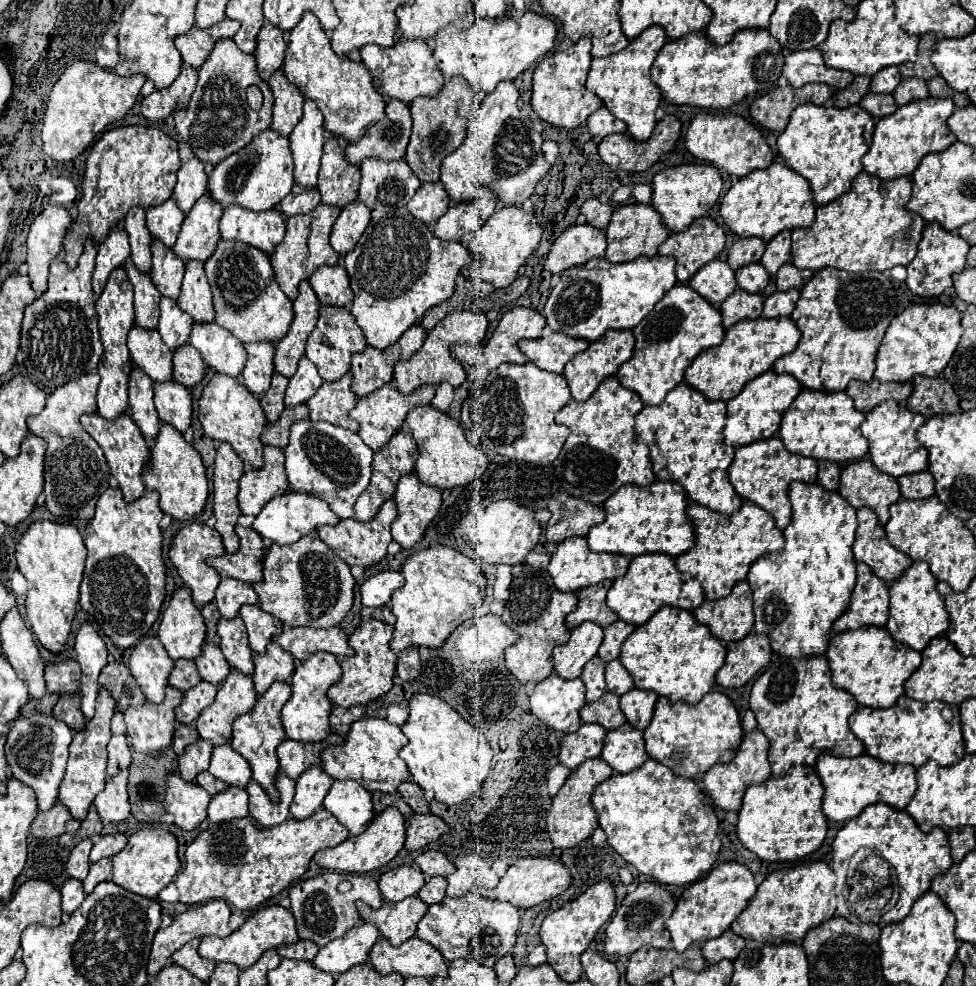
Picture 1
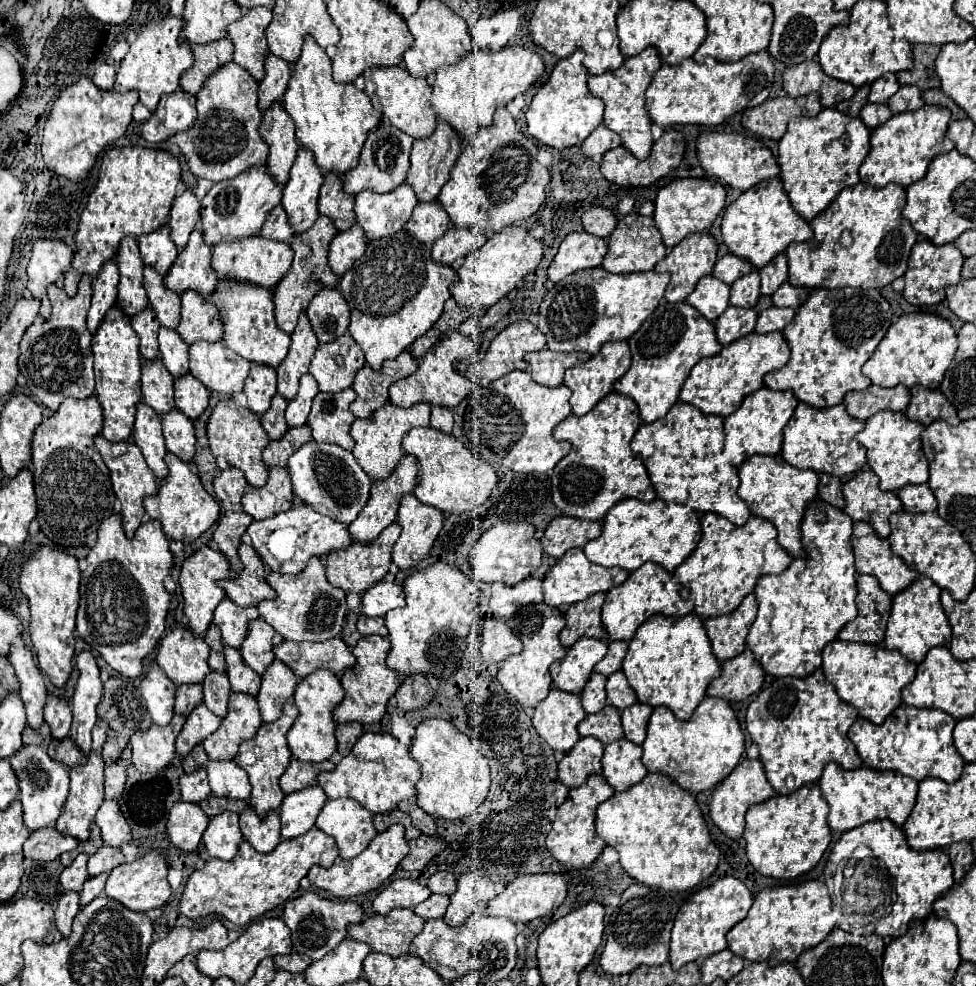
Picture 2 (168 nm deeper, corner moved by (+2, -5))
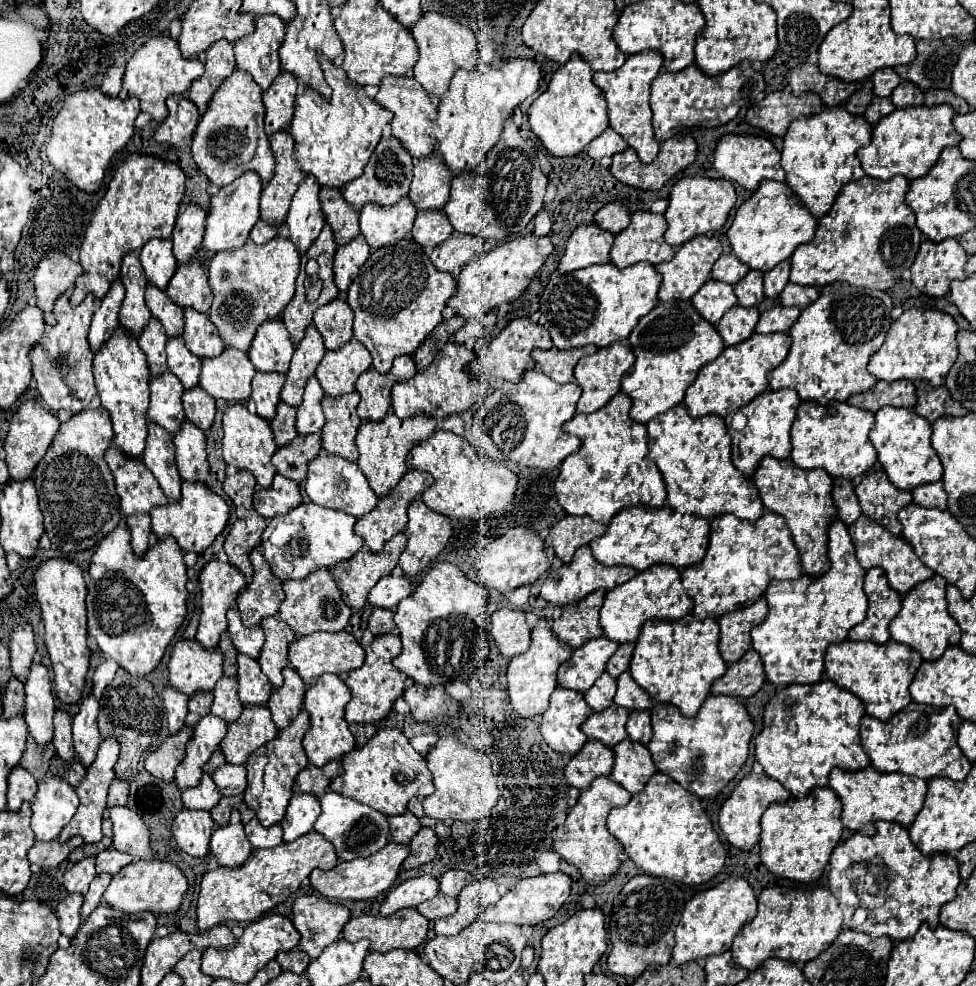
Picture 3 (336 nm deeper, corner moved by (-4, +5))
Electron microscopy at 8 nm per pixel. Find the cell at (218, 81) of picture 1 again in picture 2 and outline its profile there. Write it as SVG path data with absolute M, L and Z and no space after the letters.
M231 61L213 73L197 95L197 111L197 123L173 135L195 177L217 183L233 179L249 167L267 163L269 147L259 135L261 113L257 109L257 83L245 69Z

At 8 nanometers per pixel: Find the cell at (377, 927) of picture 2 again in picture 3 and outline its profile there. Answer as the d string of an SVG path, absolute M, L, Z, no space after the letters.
M413 907L401 909L395 915L383 917L383 915L361 915L361 917L353 917L345 927L343 927L343 937L347 941L359 941L359 939L369 939L371 941L371 951L379 951L379 953L387 953L391 949L417 949L425 937L427 937L427 927L429 921Z

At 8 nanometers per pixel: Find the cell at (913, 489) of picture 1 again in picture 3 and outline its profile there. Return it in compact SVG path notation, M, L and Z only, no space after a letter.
M937 481L937 483L925 483L925 485L913 489L913 501L917 505L923 505L923 507L945 509L945 505L947 505L947 493L943 491L941 481Z

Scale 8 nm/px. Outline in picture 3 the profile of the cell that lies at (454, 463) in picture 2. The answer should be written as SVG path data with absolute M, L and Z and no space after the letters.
M435 431L427 441L419 441L409 453L409 467L429 471L435 483L421 495L429 509L457 519L477 519L503 511L513 499L517 487L517 475L501 463L489 457L477 455L471 443L451 431Z

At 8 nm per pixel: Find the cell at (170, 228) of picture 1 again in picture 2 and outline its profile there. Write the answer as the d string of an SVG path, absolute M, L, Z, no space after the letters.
M169 227L157 229L157 233L147 233L137 239L141 259L145 267L153 267L161 277L167 275L173 261L177 259L177 247L169 237Z

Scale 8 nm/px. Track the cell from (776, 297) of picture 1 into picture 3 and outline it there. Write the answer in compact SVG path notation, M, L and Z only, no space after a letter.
M775 305L773 309L765 311L755 327L757 333L775 333L775 331L789 331L789 327L795 323L795 319L799 317L801 309L799 307L783 307L783 305Z

